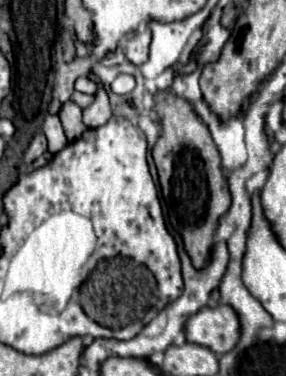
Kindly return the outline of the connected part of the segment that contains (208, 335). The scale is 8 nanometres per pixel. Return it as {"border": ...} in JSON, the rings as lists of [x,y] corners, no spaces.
{"border":[[[230,305],[200,309],[200,313],[188,319],[186,339],[212,349],[216,355],[232,351],[240,341],[240,321],[236,311]]]}

